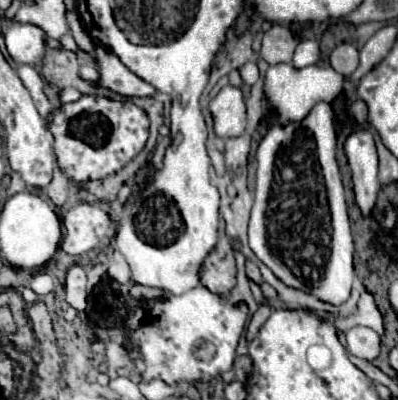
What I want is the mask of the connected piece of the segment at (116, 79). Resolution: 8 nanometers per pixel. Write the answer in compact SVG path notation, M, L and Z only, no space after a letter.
M95 45L91 55L97 61L99 79L95 81L101 87L107 87L123 97L151 97L155 93L153 85L137 77L133 71L129 71L121 59L115 53L109 53L103 45Z

